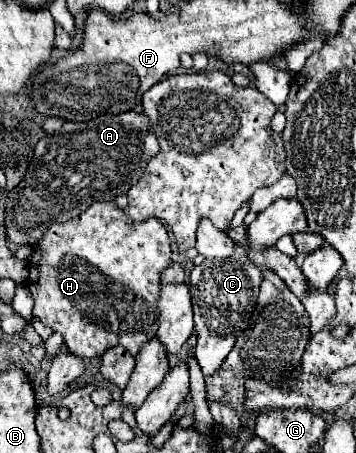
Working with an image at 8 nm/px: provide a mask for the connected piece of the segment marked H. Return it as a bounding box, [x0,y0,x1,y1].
[28,202,170,358]

